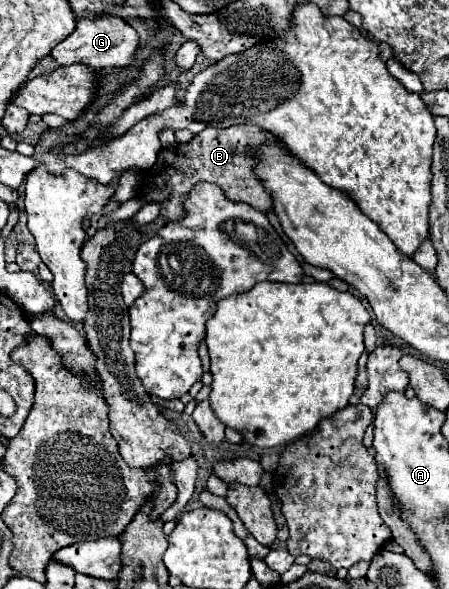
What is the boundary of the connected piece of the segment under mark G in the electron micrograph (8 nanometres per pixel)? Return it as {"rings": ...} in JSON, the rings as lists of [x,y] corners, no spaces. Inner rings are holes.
{"rings":[[[102,16],[102,20],[78,20],[76,30],[58,46],[54,46],[50,54],[62,66],[86,64],[90,68],[100,70],[112,66],[130,66],[136,48],[138,48],[138,32],[124,18]]]}

